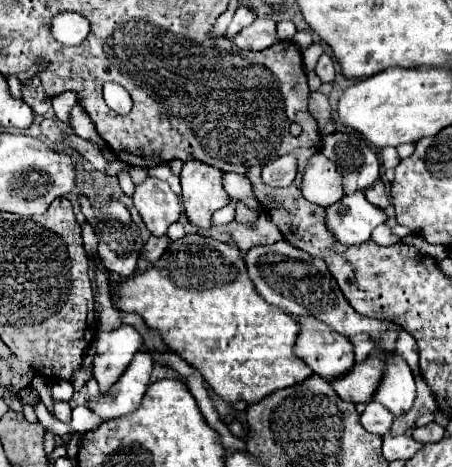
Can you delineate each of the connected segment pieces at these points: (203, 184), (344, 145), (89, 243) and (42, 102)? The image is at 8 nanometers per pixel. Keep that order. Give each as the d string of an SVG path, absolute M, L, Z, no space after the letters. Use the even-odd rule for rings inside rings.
M189 158L181 170L181 200L191 224L209 228L211 214L229 204L229 196L223 188L223 172L215 166L207 166L195 158Z
M335 132L325 136L321 152L335 162L337 170L343 174L345 194L363 192L379 178L377 154L355 132Z
M83 224L83 244L85 244L85 252L93 258L97 254L97 238L89 224Z
M37 78L29 82L29 88L23 86L23 100L33 108L35 114L47 114L47 110L51 108L51 98L41 90Z

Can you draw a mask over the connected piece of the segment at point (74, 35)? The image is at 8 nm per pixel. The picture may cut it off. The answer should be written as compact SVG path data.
M59 12L51 20L53 38L65 46L79 46L79 42L85 42L89 32L91 24L87 24L87 18L83 18L83 14Z

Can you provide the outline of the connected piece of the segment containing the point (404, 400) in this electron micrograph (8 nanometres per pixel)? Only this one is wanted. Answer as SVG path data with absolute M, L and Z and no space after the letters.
M401 356L387 360L387 374L383 376L373 400L383 404L393 416L401 416L411 410L415 400L415 380L411 368Z

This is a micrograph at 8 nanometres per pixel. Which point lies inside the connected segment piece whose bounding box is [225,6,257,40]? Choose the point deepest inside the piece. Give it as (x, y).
(244, 16)

